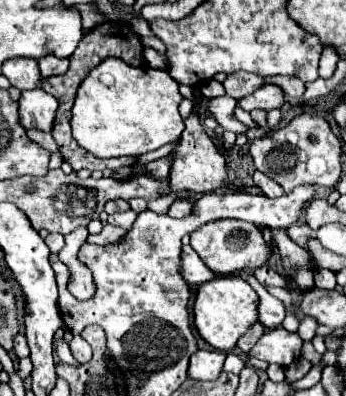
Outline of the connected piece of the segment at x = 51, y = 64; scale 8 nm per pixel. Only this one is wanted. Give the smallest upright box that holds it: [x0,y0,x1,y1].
[37,55,69,77]

